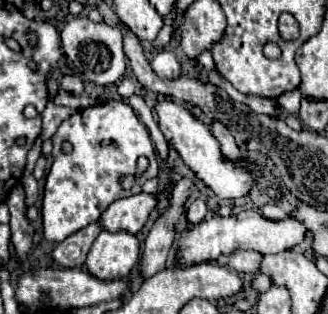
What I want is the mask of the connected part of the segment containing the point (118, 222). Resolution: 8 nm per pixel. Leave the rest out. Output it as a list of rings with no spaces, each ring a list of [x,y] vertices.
[[[165,186],[163,190],[159,190],[157,194],[147,194],[147,192],[139,192],[139,194],[131,194],[127,198],[115,200],[99,218],[101,226],[109,232],[117,232],[117,230],[127,230],[131,234],[137,234],[149,214],[157,208],[157,202],[161,198],[169,196],[169,188]]]

